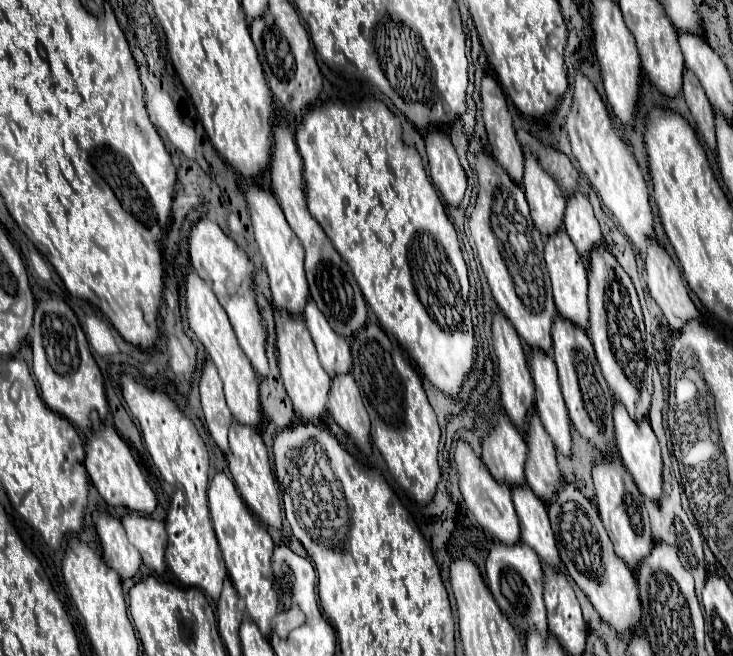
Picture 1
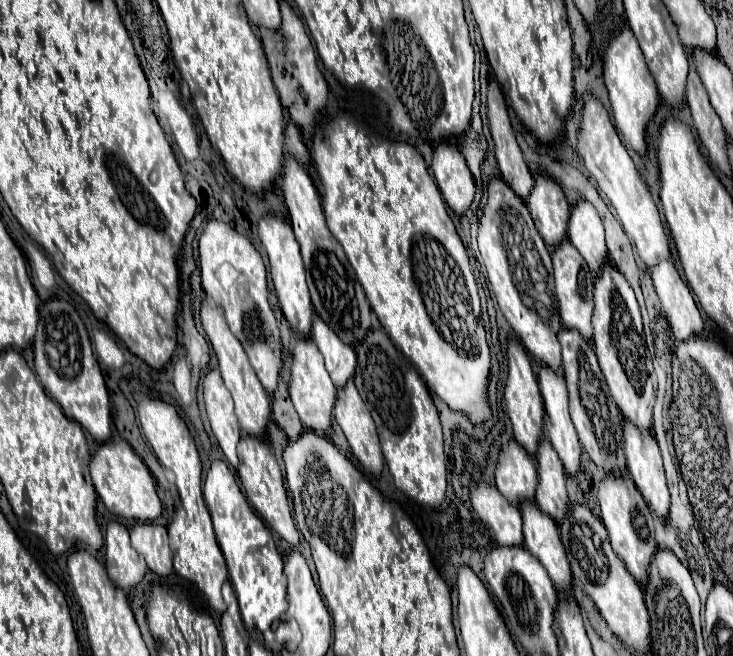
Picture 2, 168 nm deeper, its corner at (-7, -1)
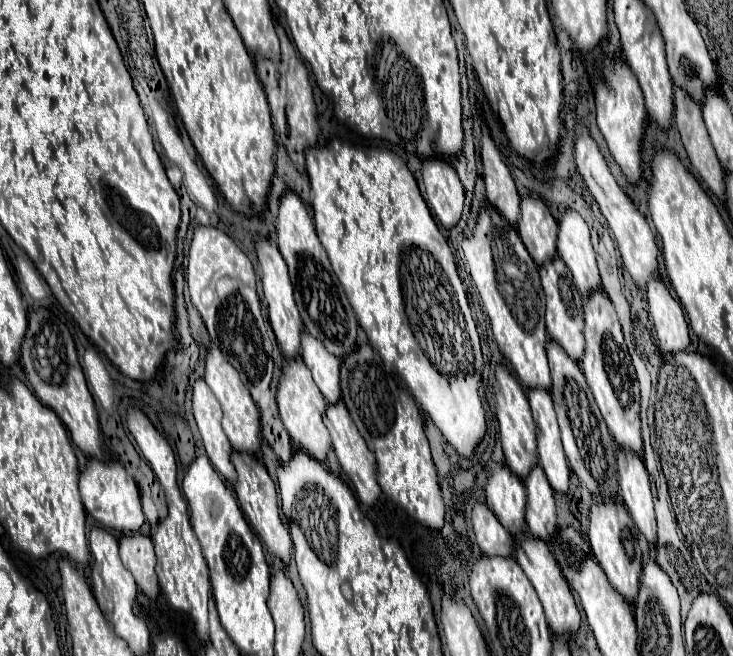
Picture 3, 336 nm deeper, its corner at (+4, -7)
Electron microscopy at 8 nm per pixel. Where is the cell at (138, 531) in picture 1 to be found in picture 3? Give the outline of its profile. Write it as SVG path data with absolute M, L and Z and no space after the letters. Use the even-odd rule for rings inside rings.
M141 533L125 535L119 541L119 553L123 565L133 573L139 589L151 599L157 597L159 595L159 581L155 573L157 557L153 551L151 537Z

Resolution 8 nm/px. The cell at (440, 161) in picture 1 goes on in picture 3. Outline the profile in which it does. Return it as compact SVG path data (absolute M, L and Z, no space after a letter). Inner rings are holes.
M441 159L423 161L423 183L427 191L427 201L445 229L451 229L463 211L463 185L455 169Z

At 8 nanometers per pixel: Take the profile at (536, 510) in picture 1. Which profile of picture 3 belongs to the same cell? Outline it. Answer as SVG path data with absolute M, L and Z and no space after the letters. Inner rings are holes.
M517 535L517 539L515 539L515 557L517 557L517 563L521 565L521 569L525 571L525 575L529 577L529 581L533 583L533 587L535 587L541 603L543 603L545 617L547 617L547 623L549 623L551 631L555 635L577 633L579 623L581 623L581 615L577 611L573 593L571 593L571 589L569 589L557 561L553 559L549 547L545 545L545 541L533 539L531 535Z

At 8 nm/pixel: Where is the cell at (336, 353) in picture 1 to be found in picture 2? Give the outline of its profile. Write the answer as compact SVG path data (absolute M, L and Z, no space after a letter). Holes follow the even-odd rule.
M314 315L314 325L312 325L312 341L318 345L320 353L324 355L326 369L338 389L346 385L346 381L354 375L356 367L356 353L350 345L344 345L320 317Z

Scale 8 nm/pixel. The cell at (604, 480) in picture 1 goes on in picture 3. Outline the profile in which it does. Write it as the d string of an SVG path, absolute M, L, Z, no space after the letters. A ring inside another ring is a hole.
M605 501L605 503L597 503L591 507L591 515L589 515L589 543L593 549L595 559L599 561L599 565L603 567L609 583L631 603L637 597L639 591L639 579L641 579L641 557L637 555L637 559L629 559L621 541L621 527L619 527L619 519L617 519L617 507L613 501Z

